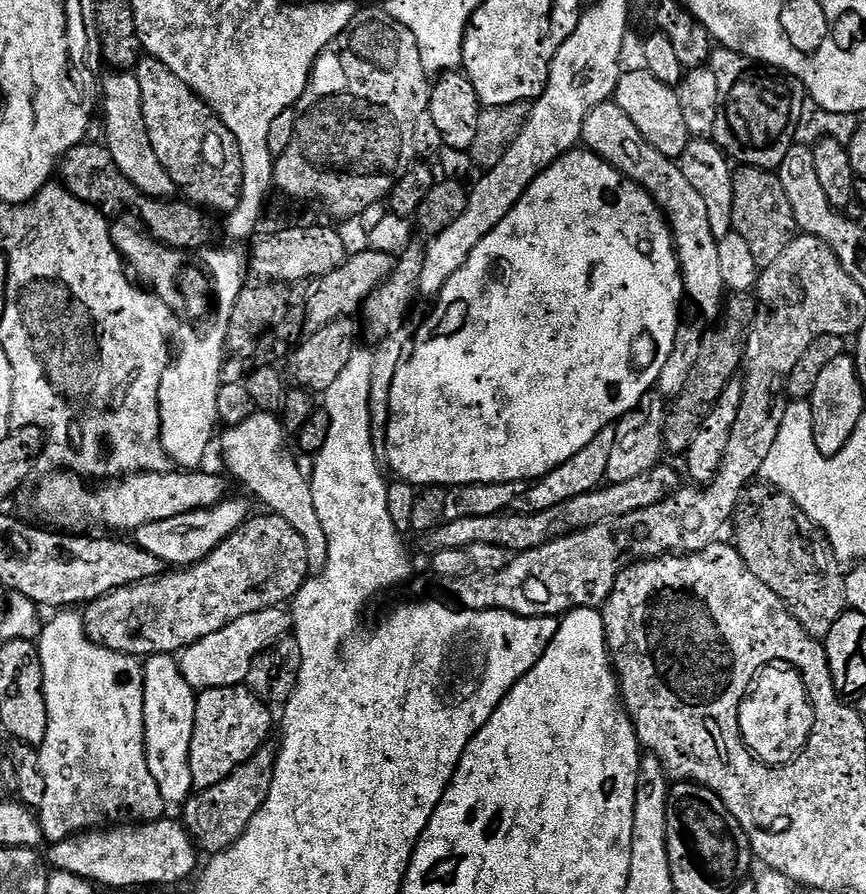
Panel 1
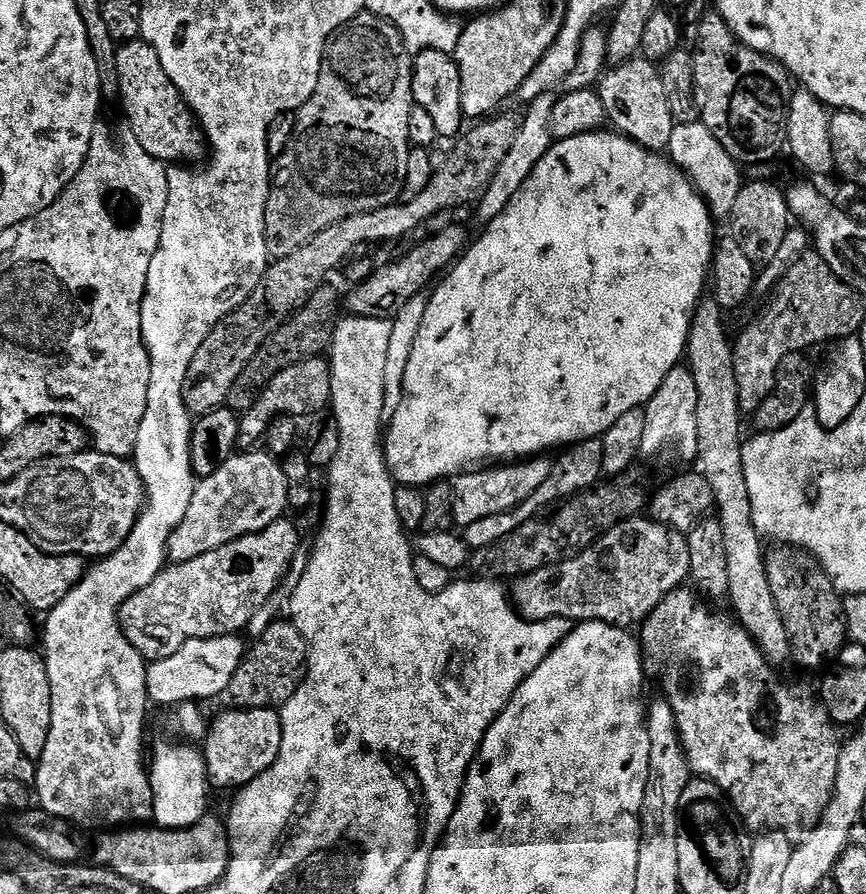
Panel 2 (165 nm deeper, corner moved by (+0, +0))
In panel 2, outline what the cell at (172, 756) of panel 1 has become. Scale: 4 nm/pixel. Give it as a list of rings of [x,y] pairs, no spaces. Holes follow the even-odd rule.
[[[160,740],[150,752],[150,779],[154,794],[152,820],[161,828],[192,828],[204,816],[209,815],[208,788],[210,781],[204,753],[188,742],[175,744],[172,740]]]

